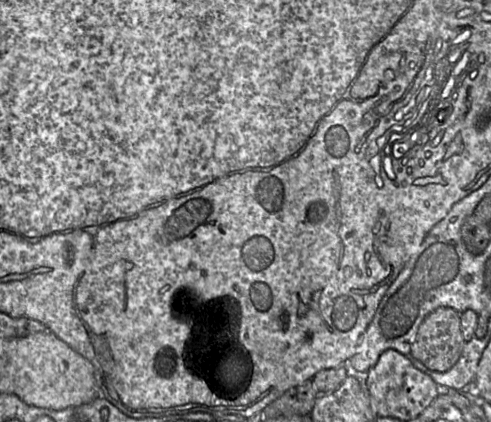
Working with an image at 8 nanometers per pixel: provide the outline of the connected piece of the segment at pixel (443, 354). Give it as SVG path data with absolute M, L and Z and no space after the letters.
M439 307L419 326L411 357L431 370L446 372L459 360L465 343L460 313L451 307Z

